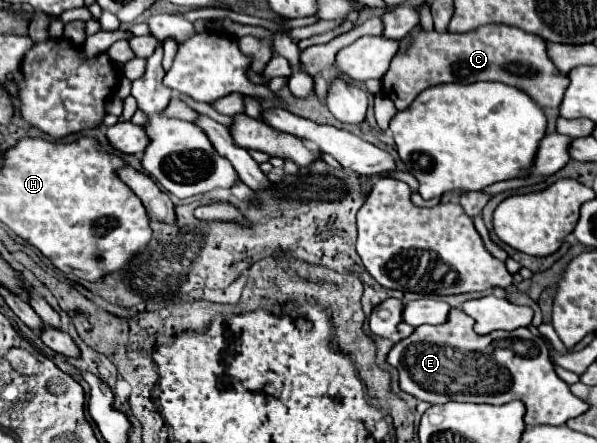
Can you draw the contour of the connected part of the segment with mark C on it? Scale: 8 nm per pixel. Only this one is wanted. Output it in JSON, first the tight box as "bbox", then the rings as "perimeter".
{"bbox":[384,24,568,110],"perimeter":[[[484,24],[482,28],[464,34],[440,34],[426,30],[412,34],[406,52],[396,54],[390,64],[390,70],[384,78],[384,92],[398,110],[404,110],[416,100],[416,96],[424,88],[446,82],[472,84],[478,80],[496,80],[520,88],[540,106],[554,108],[562,104],[564,90],[568,88],[568,78],[564,78],[564,72],[558,72],[558,68],[548,56],[546,40],[522,32],[522,28],[518,26]]]}

